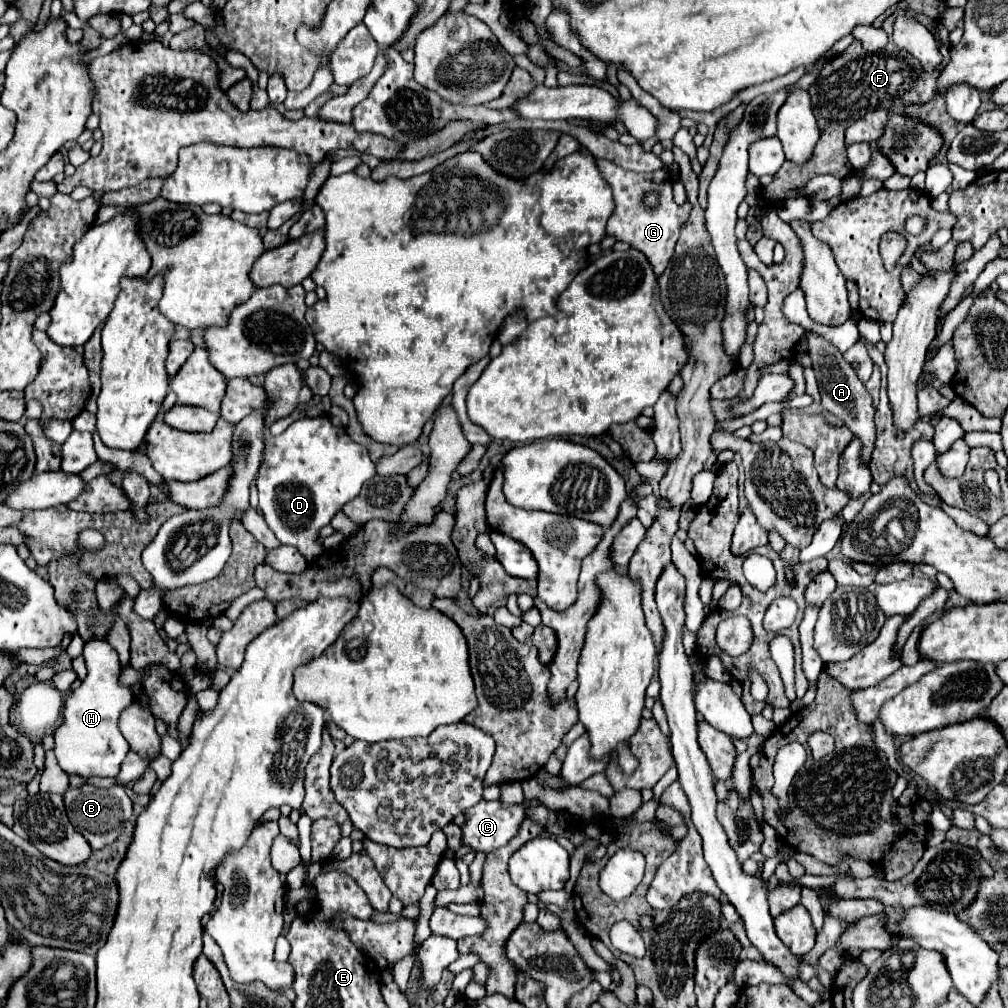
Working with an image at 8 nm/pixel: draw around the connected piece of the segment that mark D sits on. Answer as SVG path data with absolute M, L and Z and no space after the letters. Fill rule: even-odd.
M303 416L283 434L265 438L265 464L259 470L259 506L267 526L279 542L295 546L307 562L323 552L319 530L337 510L353 500L361 486L375 474L367 448L351 442L345 428L333 426L327 416Z

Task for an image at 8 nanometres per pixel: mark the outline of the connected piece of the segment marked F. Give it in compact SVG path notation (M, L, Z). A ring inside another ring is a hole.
M913 14L913 16L933 32L933 36L939 44L939 50L943 54L941 66L935 68L931 74L927 74L923 70L921 62L907 50L899 48L893 40L889 40L889 44L883 50L865 56L865 50L861 48L859 40L853 40L853 44L843 54L835 56L831 62L827 62L823 66L819 78L809 88L811 106L813 106L815 118L821 128L821 138L815 146L813 162L809 162L809 166L789 166L789 162L785 162L781 166L779 174L775 176L773 184L761 188L761 198L767 204L777 204L779 202L777 196L785 196L789 190L801 188L813 176L831 174L837 178L845 178L847 174L851 174L853 166L849 166L849 160L847 160L843 134L845 134L847 126L857 122L857 118L863 118L867 112L873 112L879 108L891 112L893 108L905 108L911 104L919 106L919 104L925 104L935 98L935 82L941 74L941 68L949 62L949 48L951 48L949 30L945 28L945 24L939 18L933 20L923 14Z

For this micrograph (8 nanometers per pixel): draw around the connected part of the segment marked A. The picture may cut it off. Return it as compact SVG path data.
M809 332L807 344L809 344L809 356L813 360L813 370L815 370L817 382L819 382L821 406L827 412L835 414L855 434L855 438L861 440L861 460L865 464L869 464L871 454L873 454L873 446L875 446L875 440L877 440L877 428L875 428L875 422L873 422L875 406L873 406L871 396L867 394L863 382L857 378L855 370L843 360L841 352L835 346L829 346L829 342L825 342L815 332Z

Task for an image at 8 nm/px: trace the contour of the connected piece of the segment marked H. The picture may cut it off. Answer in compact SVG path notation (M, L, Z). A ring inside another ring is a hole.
M91 638L85 642L85 650L83 650L85 662L87 662L87 678L83 680L83 684L73 690L69 694L69 698L65 700L65 710L63 710L63 724L53 732L55 736L55 756L59 766L67 772L67 774L81 774L85 778L93 778L93 776L117 776L121 762L125 760L127 752L129 752L129 742L125 740L125 736L119 732L119 714L121 708L129 706L129 702L133 702L133 694L129 692L129 688L119 686L117 678L119 678L119 656L117 652L101 638Z

